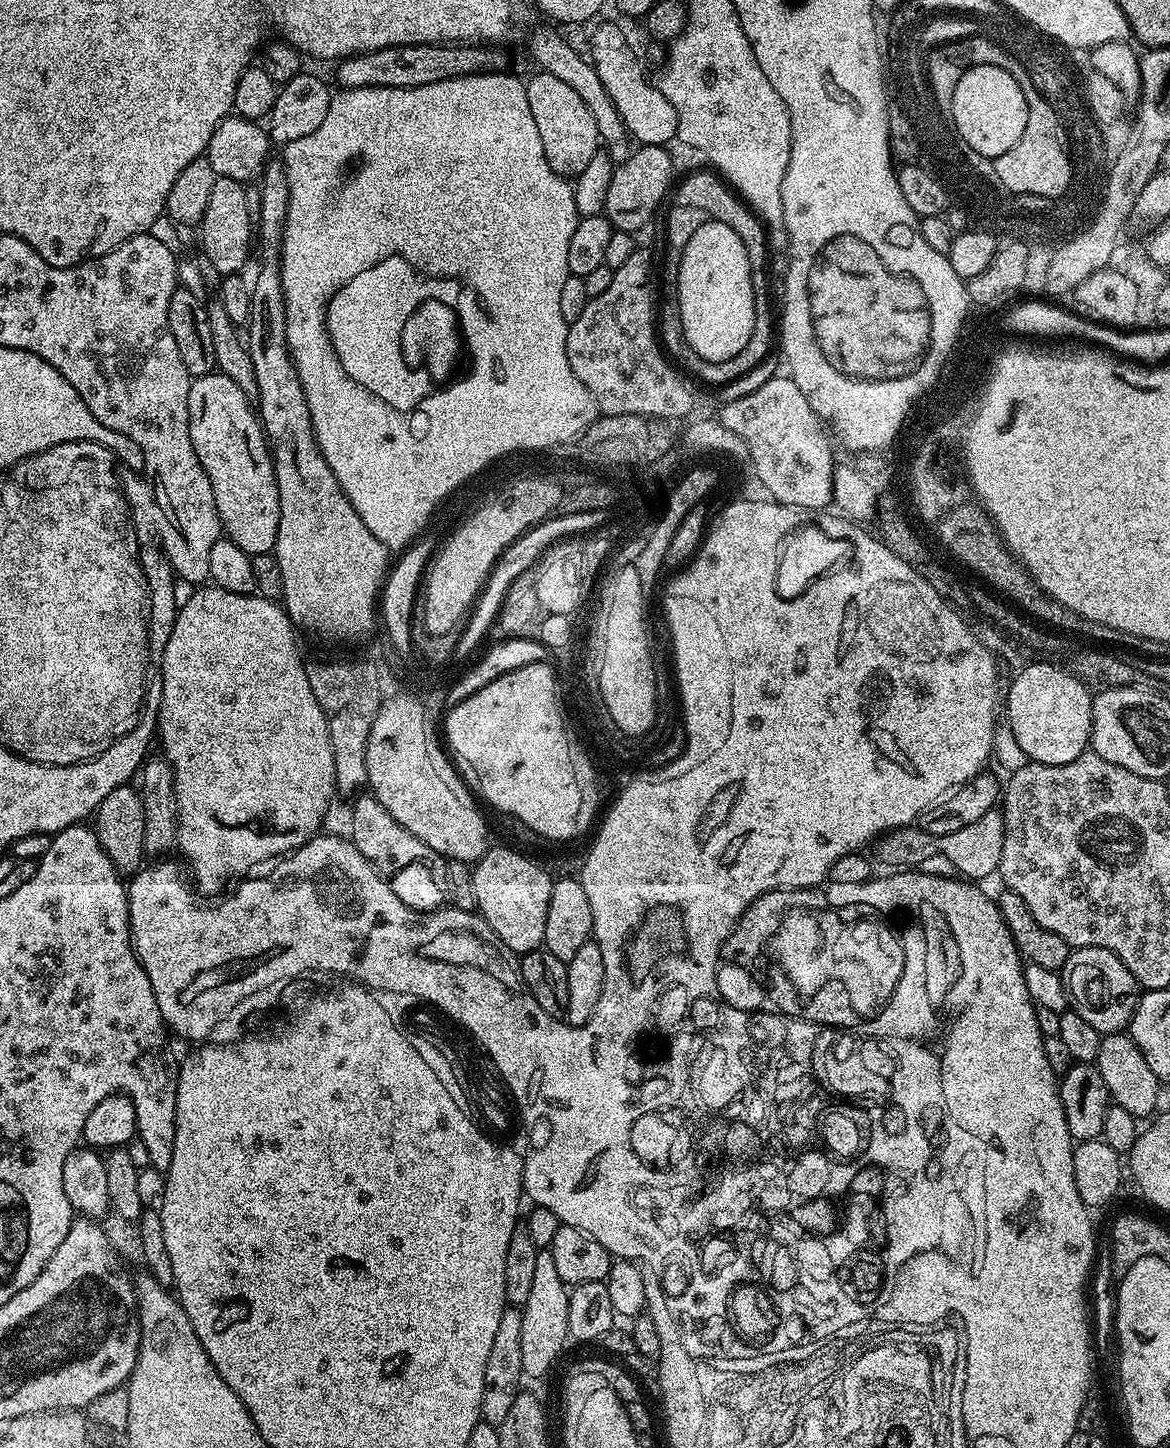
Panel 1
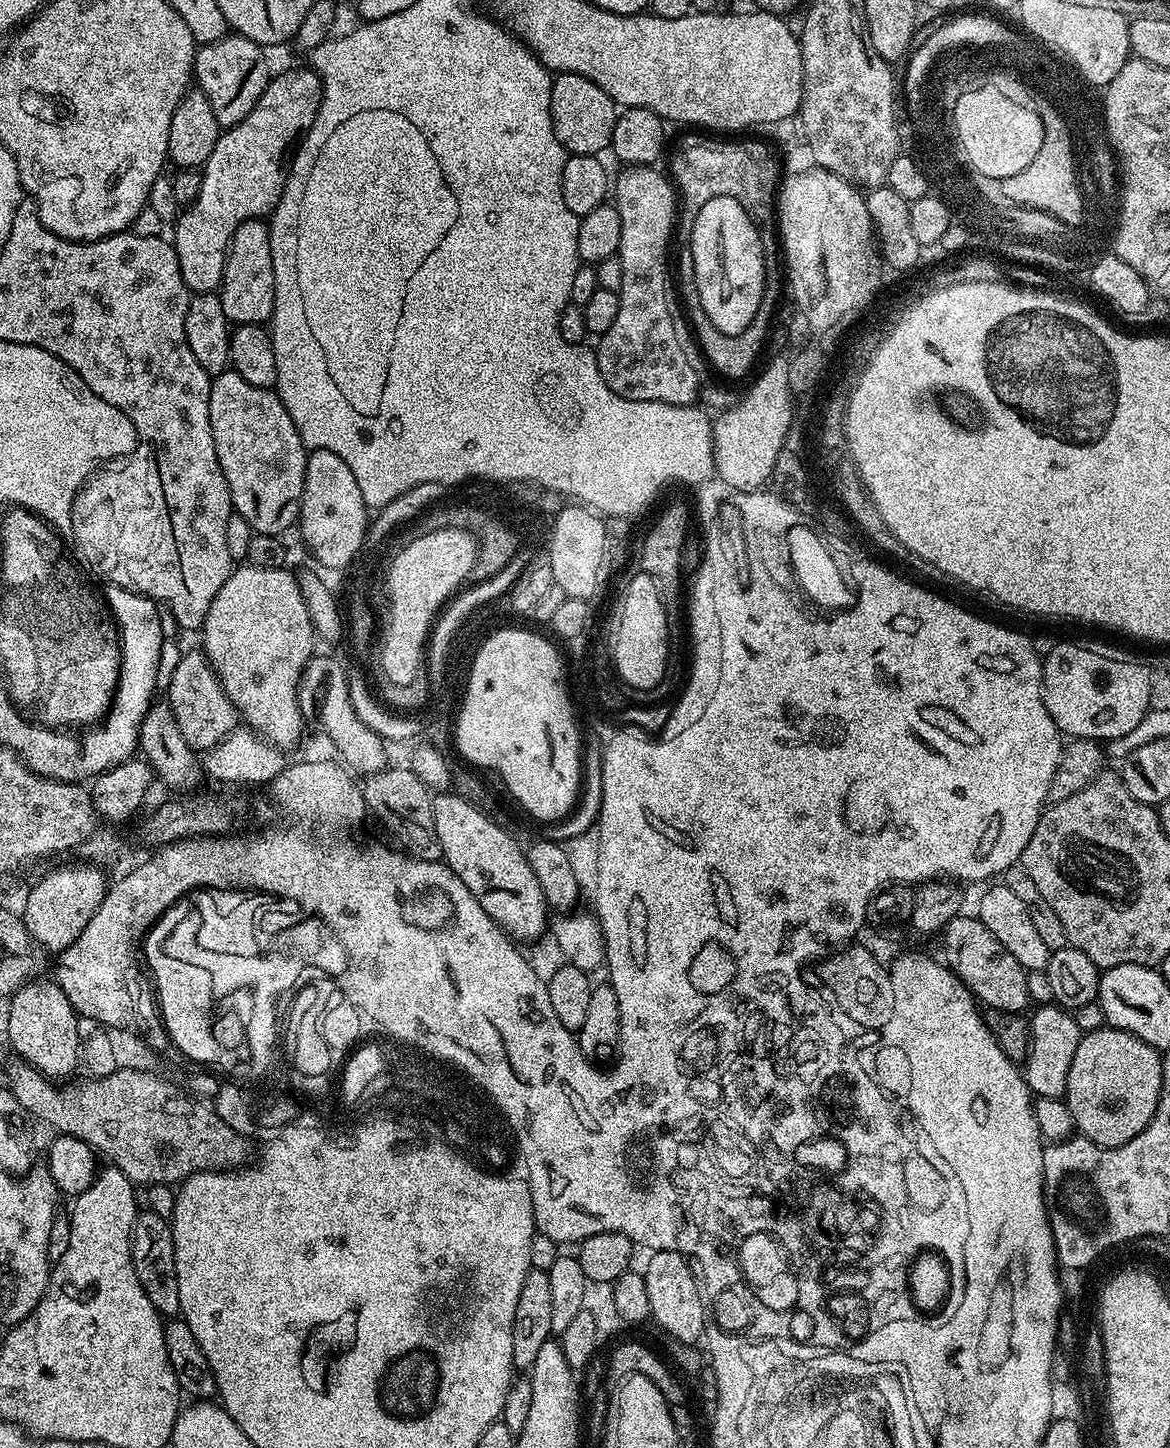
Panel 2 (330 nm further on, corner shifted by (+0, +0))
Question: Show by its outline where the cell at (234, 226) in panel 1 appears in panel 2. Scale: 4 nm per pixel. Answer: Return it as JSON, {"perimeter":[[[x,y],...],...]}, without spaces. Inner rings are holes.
{"perimeter":[[[263,219],[247,220],[234,230],[234,238],[228,243],[228,257],[224,263],[224,276],[220,280],[218,295],[222,302],[222,310],[226,310],[226,318],[233,325],[258,324],[267,325],[272,319],[274,310],[274,282],[278,278],[276,264],[272,261],[272,236],[264,225]]]}

